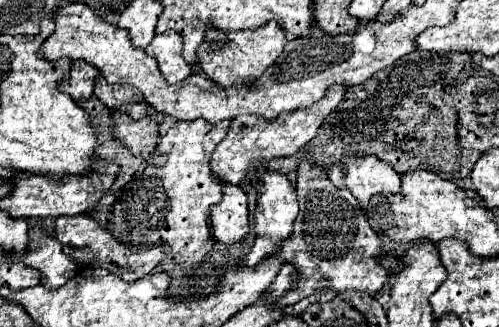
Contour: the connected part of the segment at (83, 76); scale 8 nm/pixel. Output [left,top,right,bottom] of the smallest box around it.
[66,60,98,100]

